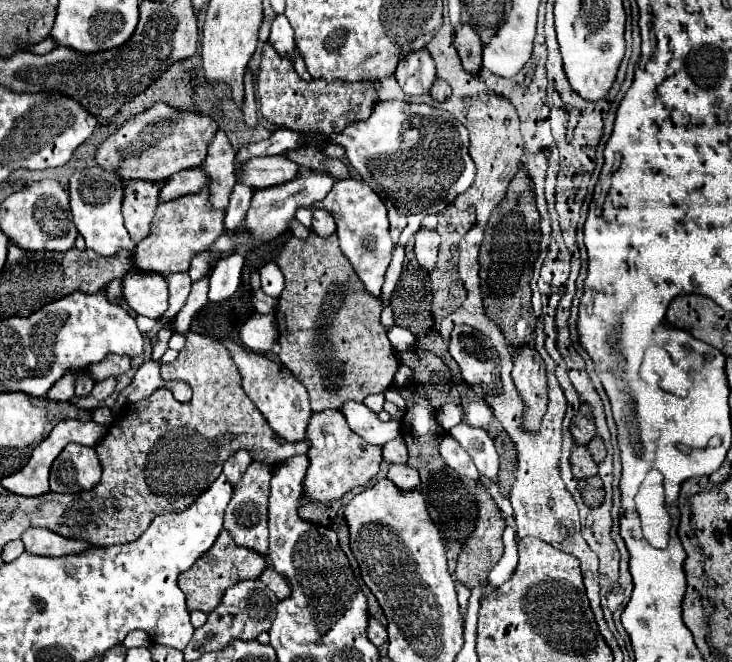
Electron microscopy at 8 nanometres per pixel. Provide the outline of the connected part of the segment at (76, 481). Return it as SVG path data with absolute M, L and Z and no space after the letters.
M69 443L54 460L50 470L52 492L90 490L100 482L102 466L94 448Z

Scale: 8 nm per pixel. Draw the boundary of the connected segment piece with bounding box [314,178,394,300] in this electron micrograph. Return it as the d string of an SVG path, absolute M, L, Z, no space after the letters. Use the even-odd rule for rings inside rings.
M348 178L348 180L336 182L324 200L314 202L314 208L322 208L332 214L332 218L336 220L336 226L338 226L342 254L350 260L350 264L352 264L354 272L360 276L366 292L370 292L370 296L382 300L384 274L392 260L392 250L394 250L394 244L390 240L387 208L384 206L382 198L362 180Z

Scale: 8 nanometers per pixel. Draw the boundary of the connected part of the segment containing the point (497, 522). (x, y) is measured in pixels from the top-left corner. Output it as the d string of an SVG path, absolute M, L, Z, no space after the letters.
M478 482L478 522L472 532L472 536L466 540L460 556L458 556L458 568L454 572L454 580L458 584L464 584L466 588L480 586L486 582L486 574L492 570L492 566L498 562L502 556L502 530L504 530L504 518L502 512L498 510L496 502L490 498L486 488Z

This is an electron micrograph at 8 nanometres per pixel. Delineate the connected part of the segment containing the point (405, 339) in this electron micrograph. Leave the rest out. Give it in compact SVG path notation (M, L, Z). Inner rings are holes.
M394 326L394 328L388 332L388 338L390 338L392 346L394 346L396 350L400 350L400 352L404 352L404 350L408 350L408 348L414 346L414 336L412 336L412 332L406 330L406 328L400 328L400 326Z

